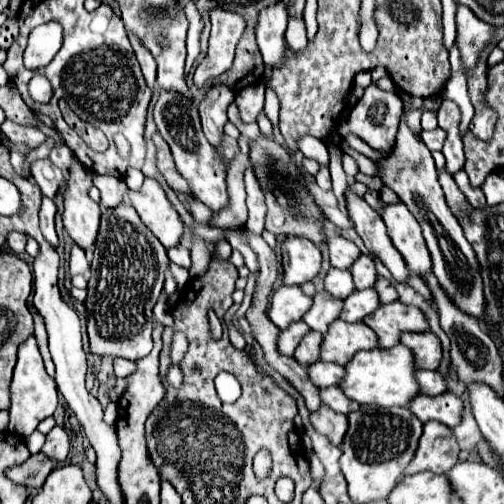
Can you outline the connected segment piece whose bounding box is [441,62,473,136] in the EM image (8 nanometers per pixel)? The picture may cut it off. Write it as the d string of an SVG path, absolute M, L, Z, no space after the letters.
M453 64L451 66L451 80L447 82L445 90L441 92L443 98L447 100L453 100L459 110L461 110L461 123L460 123L460 133L463 136L469 129L469 124L473 118L473 106L469 102L469 94L467 94L467 84L465 84L465 74L461 70L461 64Z

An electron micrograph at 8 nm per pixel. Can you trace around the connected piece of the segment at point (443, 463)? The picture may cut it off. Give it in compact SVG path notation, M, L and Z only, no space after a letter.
M427 422L423 426L417 454L405 474L415 474L423 470L429 470L433 474L445 474L457 464L457 454L459 446L451 428L441 422Z

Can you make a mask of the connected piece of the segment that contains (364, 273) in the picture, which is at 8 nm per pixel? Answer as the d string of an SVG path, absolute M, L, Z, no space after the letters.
M363 254L363 256L357 260L357 264L353 264L351 274L353 274L355 286L357 286L359 290L363 290L363 288L373 288L373 286L375 286L375 280L377 280L377 272L375 272L375 262L373 262L373 258Z

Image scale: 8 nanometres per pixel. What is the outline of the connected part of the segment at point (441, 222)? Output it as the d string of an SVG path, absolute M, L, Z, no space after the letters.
M405 116L401 120L401 128L397 132L397 146L395 146L393 156L389 156L389 160L379 162L379 166L381 166L381 174L379 174L381 180L399 196L401 202L405 202L409 212L421 224L427 248L431 252L433 272L435 272L439 284L443 286L443 290L463 312L483 320L485 298L483 298L483 282L481 282L475 252L473 252L471 244L465 240L457 218L453 216L453 212L449 210L449 206L445 202L445 194L437 180L437 170L435 170L431 152L411 132L411 128L405 122Z

